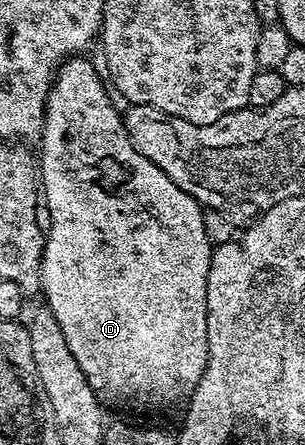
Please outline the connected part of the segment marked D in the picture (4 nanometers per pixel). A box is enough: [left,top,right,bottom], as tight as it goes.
[38,55,213,409]

